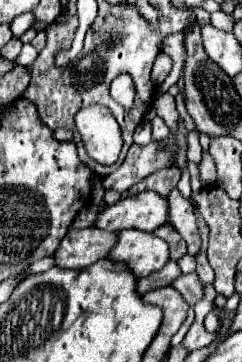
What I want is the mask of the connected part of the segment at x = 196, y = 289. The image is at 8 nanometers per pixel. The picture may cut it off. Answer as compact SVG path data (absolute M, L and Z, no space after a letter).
M196 272L182 274L176 281L172 281L171 285L176 291L182 293L183 298L190 307L193 307L198 299L202 297L202 283Z

